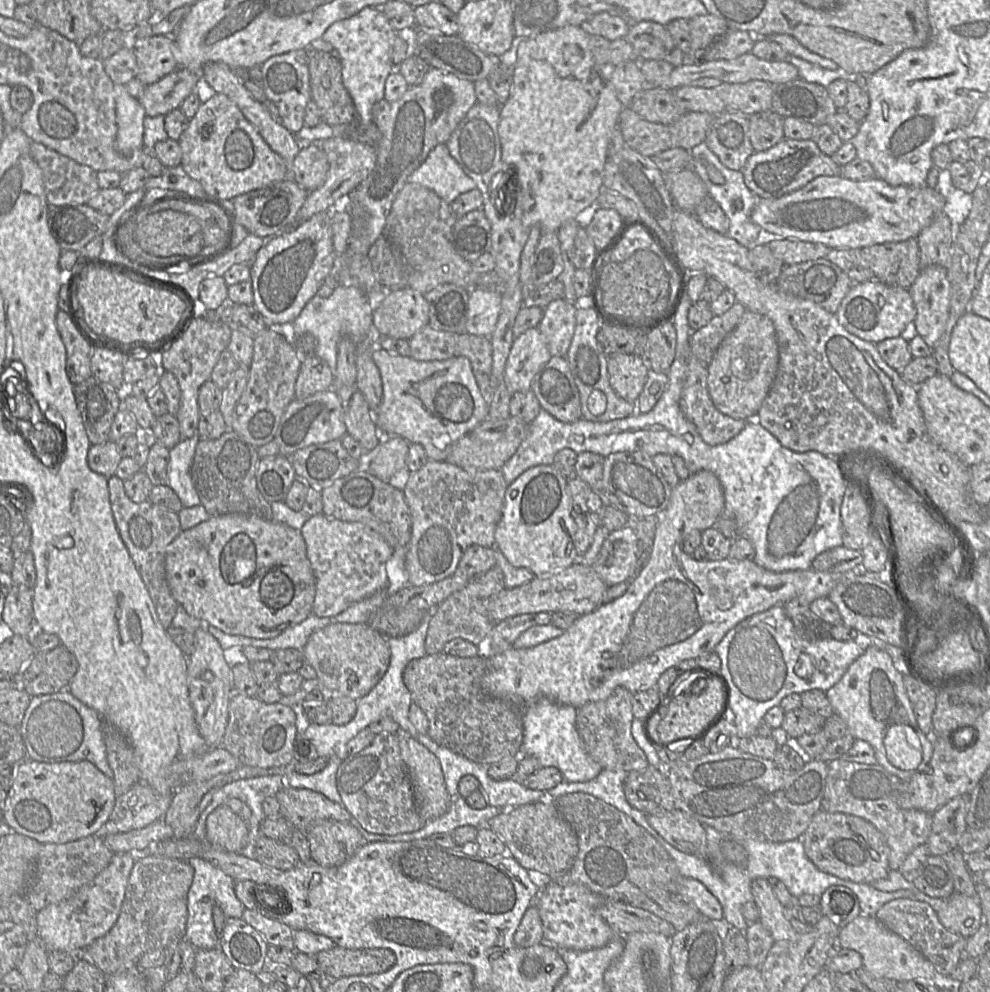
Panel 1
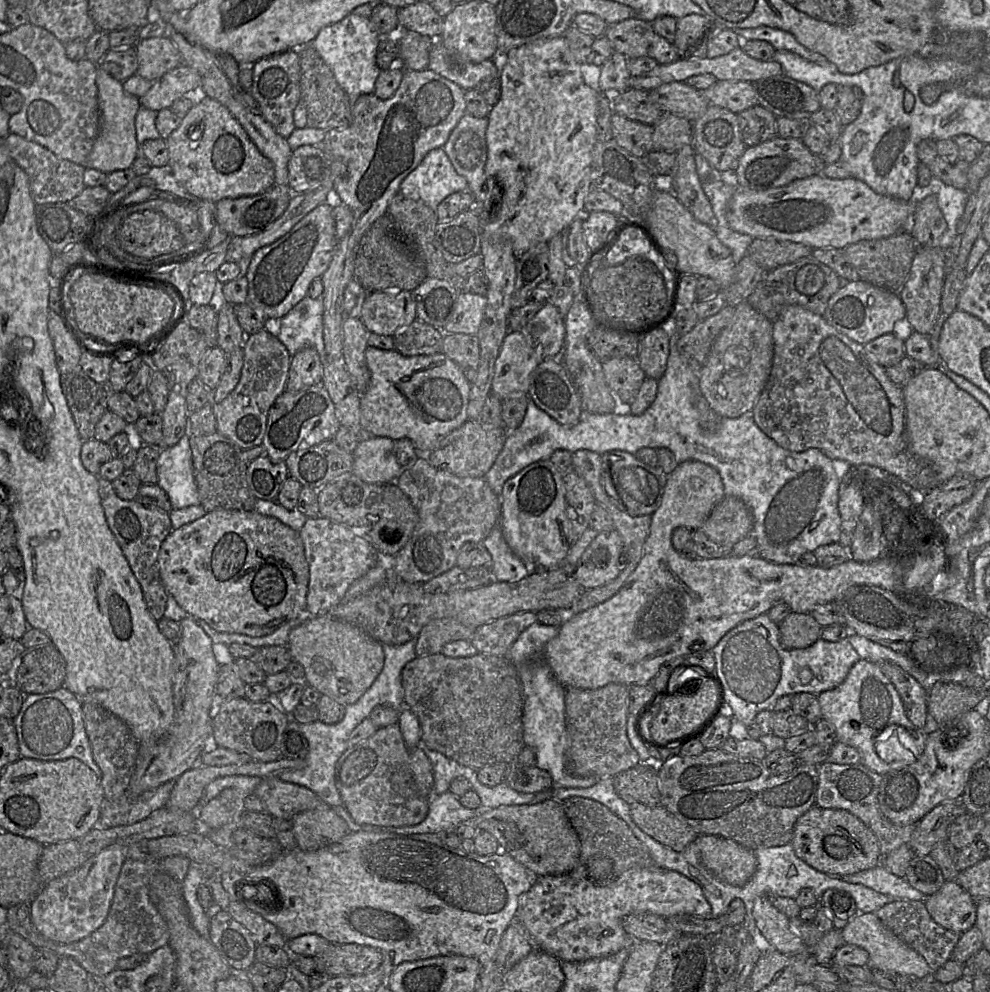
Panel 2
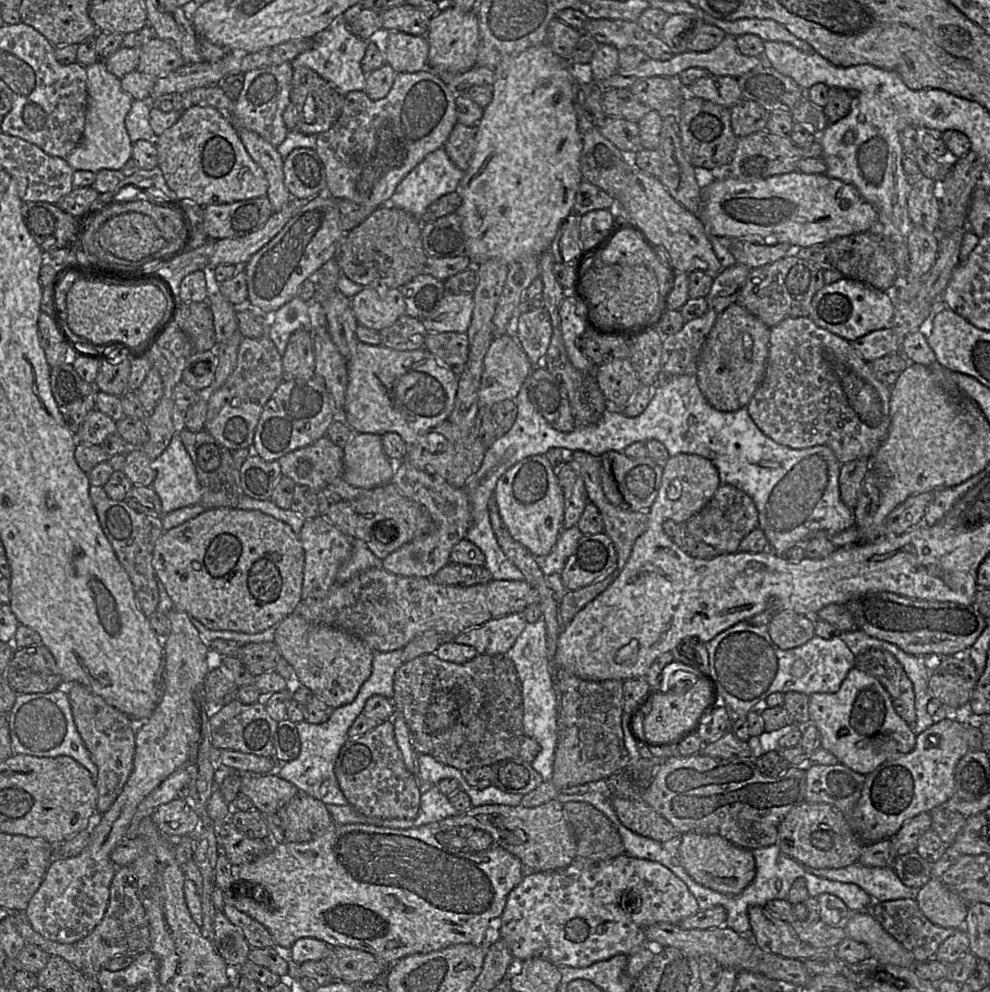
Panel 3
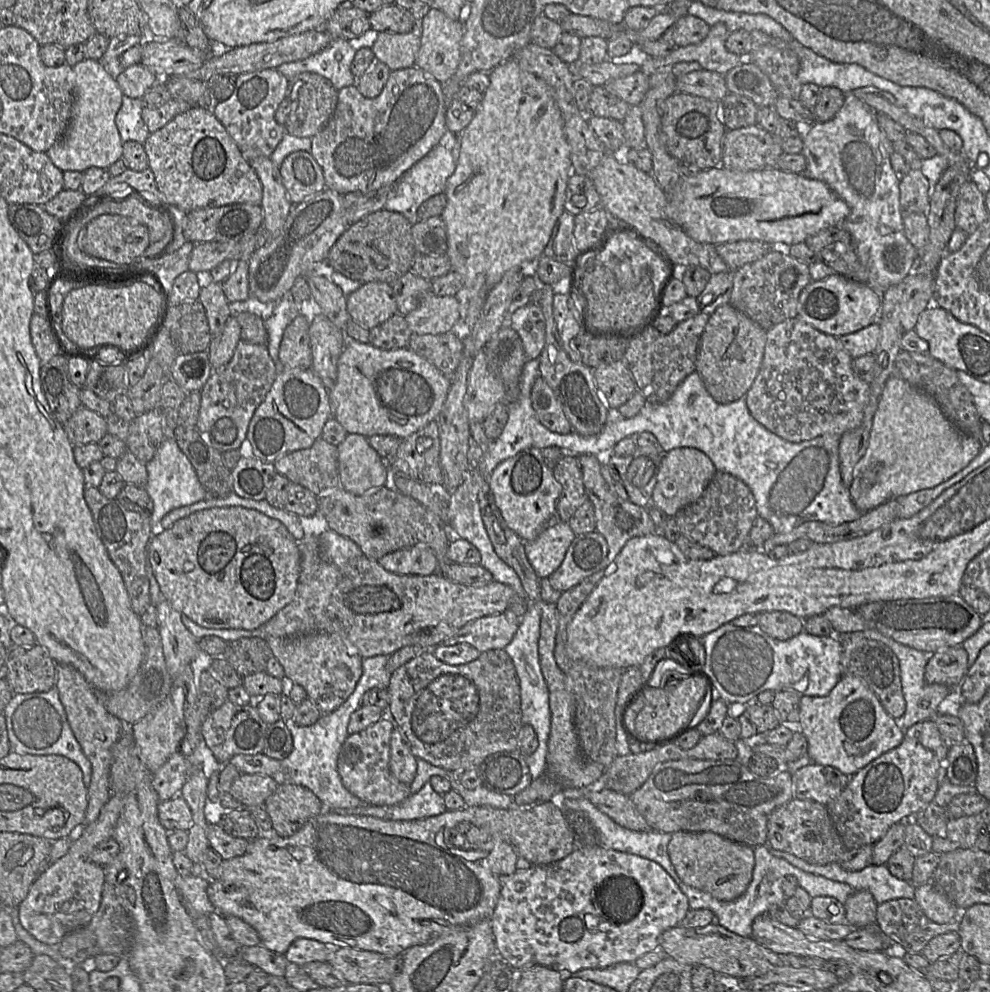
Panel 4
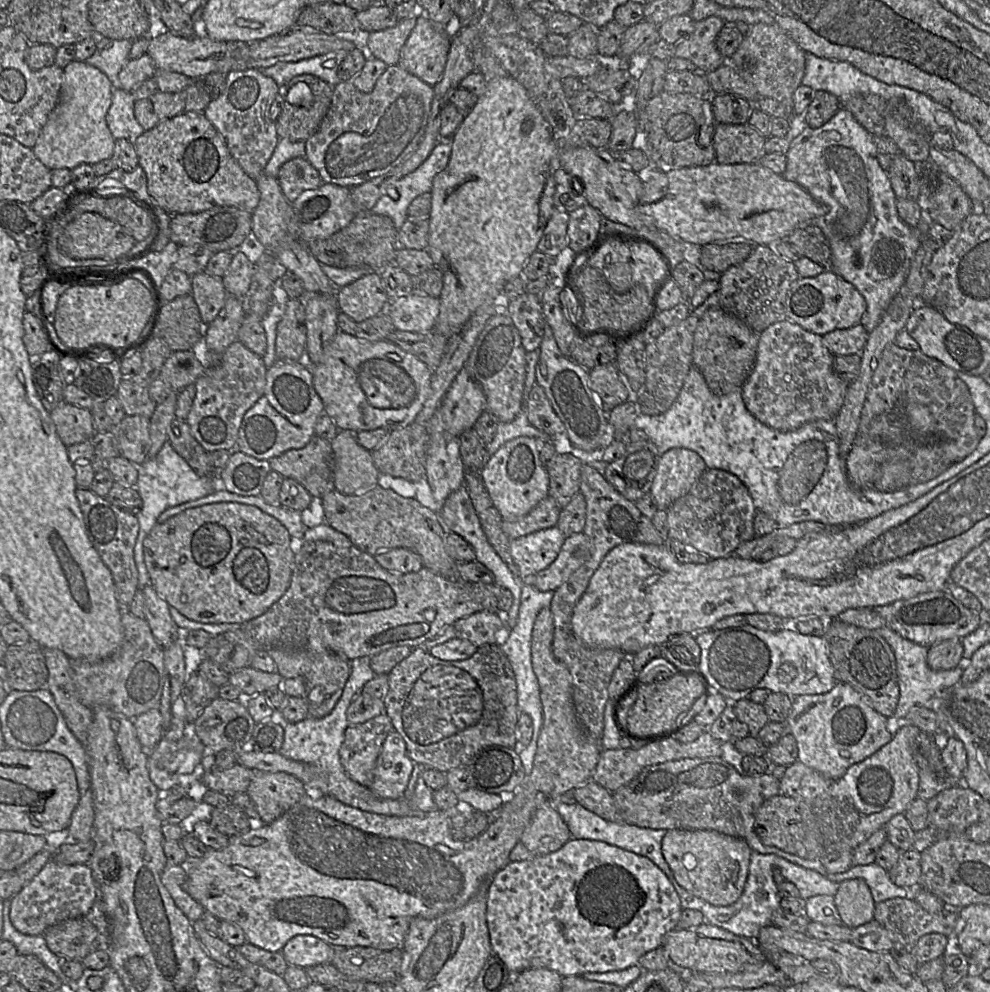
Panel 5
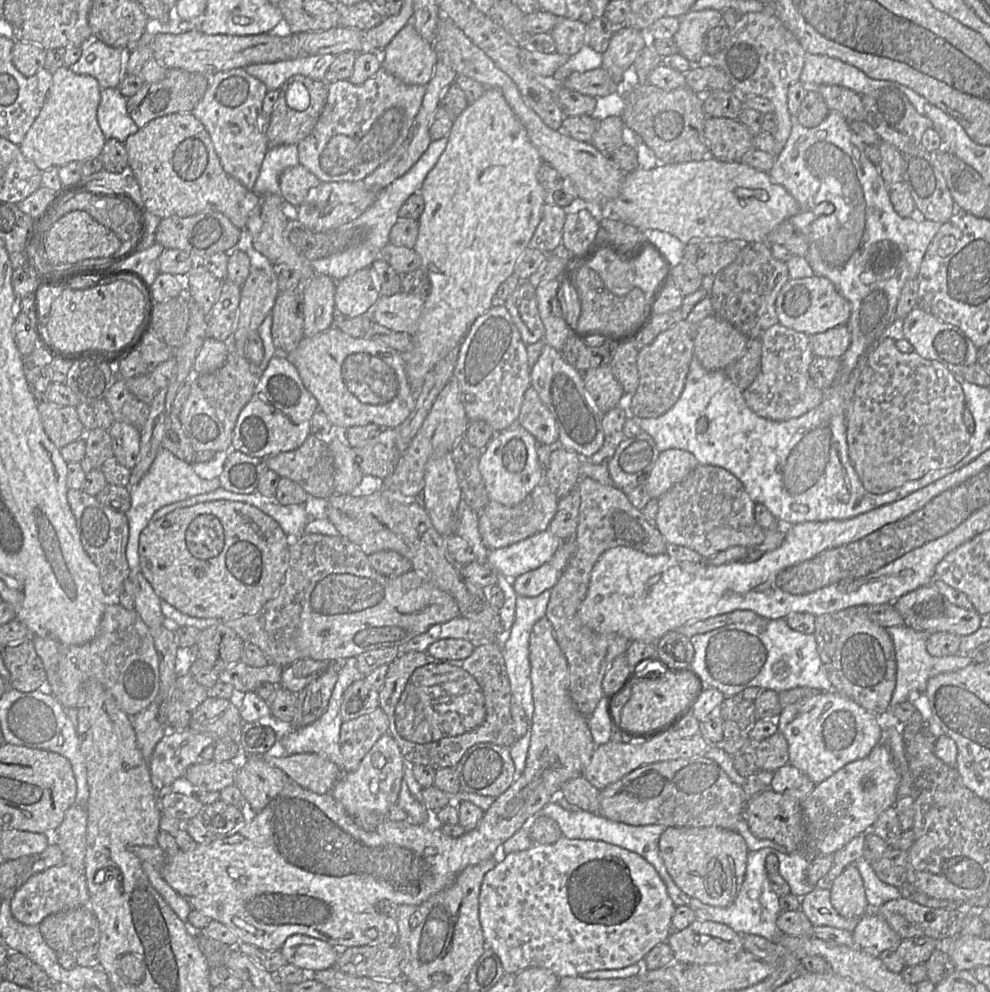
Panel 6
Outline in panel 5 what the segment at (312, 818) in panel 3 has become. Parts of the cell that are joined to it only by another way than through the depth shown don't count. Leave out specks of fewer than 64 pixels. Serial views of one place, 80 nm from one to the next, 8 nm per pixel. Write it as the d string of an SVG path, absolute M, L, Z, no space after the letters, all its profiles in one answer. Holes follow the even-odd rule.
M256 772L246 793L253 801L261 822L270 824L307 795L308 790L291 774Z

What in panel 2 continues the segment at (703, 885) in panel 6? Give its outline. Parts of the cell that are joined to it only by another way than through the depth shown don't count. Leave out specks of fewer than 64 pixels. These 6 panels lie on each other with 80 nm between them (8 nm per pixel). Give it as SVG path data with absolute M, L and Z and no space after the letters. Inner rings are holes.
M699 835L695 841L702 864L719 880L743 886L754 875L757 860L753 850L720 836Z

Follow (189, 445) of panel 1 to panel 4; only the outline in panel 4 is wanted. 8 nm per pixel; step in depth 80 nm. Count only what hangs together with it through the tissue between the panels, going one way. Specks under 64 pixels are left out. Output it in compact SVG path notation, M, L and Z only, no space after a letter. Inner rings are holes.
M174 437L165 439L153 458L145 465L148 480L144 489L153 502L153 511L150 519L154 535L160 529L160 521L167 513L176 508L204 500L206 498L206 492L191 462L181 451Z

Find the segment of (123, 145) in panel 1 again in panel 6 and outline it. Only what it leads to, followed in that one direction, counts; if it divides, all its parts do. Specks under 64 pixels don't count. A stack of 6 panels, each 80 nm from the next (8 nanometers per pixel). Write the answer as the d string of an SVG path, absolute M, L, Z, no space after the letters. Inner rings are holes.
M61 67L52 74L52 84L40 113L19 144L21 153L32 161L41 171L62 167L71 162L81 162L98 158L106 138L97 121L97 109L101 99L101 87L97 80L89 75L74 73L69 67Z

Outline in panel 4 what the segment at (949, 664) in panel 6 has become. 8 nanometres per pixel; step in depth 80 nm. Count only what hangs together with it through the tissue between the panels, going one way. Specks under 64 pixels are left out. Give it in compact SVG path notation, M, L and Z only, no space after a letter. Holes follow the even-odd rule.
M866 629L851 633L835 633L840 643L845 642L847 637L865 637L868 639L879 641L888 646L895 654L899 661L900 677L902 684L902 692L906 702L905 713L900 718L895 718L896 725L905 732L912 725L924 721L932 720L938 715L938 706L940 702L948 695L951 688L942 684L929 684L925 680L925 668L929 660L929 655L933 653L922 652L914 648L896 642L890 637L887 637L875 629Z

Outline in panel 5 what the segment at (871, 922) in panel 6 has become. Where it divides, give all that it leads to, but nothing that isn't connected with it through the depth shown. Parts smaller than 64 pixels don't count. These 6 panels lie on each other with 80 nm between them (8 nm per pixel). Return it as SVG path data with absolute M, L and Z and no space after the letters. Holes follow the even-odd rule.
M875 919L853 929L851 943L869 951L889 952L897 945L895 938Z

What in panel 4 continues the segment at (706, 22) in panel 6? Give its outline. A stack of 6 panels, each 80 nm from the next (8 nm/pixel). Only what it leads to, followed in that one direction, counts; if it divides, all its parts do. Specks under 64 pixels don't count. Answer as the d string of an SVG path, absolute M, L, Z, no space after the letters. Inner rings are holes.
M716 23L710 27L708 35L700 43L675 47L668 56L657 58L660 67L673 66L679 62L698 62L704 70L724 75L743 64L746 57L726 49L725 41L729 33L723 23Z

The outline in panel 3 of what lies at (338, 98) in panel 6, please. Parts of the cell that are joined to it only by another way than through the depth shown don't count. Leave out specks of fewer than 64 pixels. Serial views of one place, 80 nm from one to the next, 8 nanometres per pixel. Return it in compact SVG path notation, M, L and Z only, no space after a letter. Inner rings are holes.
M430 68L414 73L397 73L393 86L386 97L380 100L371 100L364 91L351 91L345 95L342 112L336 123L327 131L319 133L316 139L315 150L321 159L327 182L327 191L336 200L348 199L366 208L379 208L389 204L389 200L400 181L425 157L438 148L444 147L450 133L457 124L456 95L450 86L442 81Z

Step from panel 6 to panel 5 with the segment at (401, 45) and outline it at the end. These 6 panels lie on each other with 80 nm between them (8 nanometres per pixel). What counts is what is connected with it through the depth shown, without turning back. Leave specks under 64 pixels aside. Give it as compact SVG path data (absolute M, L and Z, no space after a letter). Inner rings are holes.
M420 14L401 48L398 66L430 86L437 84L442 78L451 46L451 30L451 26Z

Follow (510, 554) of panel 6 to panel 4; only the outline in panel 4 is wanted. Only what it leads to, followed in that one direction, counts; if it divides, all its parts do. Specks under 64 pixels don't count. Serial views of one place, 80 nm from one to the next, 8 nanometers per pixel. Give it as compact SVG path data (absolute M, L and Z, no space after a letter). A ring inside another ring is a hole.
M556 518L537 538L525 542L526 556L540 581L560 567L575 538L569 524Z

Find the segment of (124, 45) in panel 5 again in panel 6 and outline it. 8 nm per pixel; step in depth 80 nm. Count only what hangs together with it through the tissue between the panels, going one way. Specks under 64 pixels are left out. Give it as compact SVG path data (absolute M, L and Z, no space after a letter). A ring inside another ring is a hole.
M99 39L86 41L81 47L82 56L70 70L94 77L101 89L117 88L126 73L129 50L109 46Z

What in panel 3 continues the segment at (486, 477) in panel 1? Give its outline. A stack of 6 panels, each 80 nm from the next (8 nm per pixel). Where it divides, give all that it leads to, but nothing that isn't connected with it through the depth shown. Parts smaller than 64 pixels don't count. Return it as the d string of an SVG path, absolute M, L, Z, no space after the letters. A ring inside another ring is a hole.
M405 462L395 465L391 483L405 497L427 510L434 523L434 531L389 554L382 560L382 566L386 571L399 576L431 578L450 562L453 546L466 538L467 531L472 524L469 497L464 488L455 488L440 477L417 470Z

